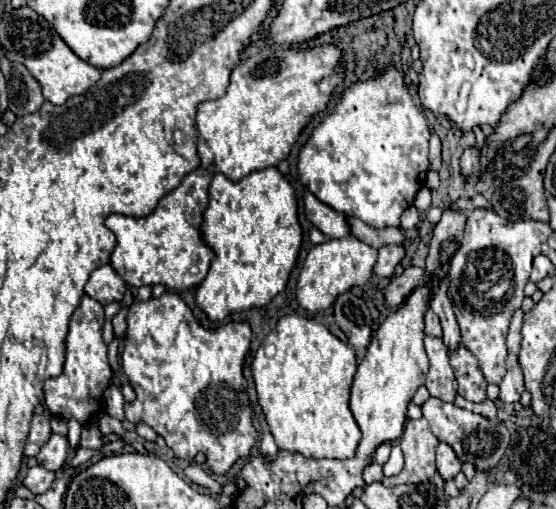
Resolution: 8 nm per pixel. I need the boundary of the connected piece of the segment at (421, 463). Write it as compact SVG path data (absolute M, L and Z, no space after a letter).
M425 418L407 420L405 432L401 436L401 448L405 456L405 468L401 474L383 478L385 486L399 486L399 484L419 484L429 482L435 474L435 450L439 440L433 436L429 422Z

